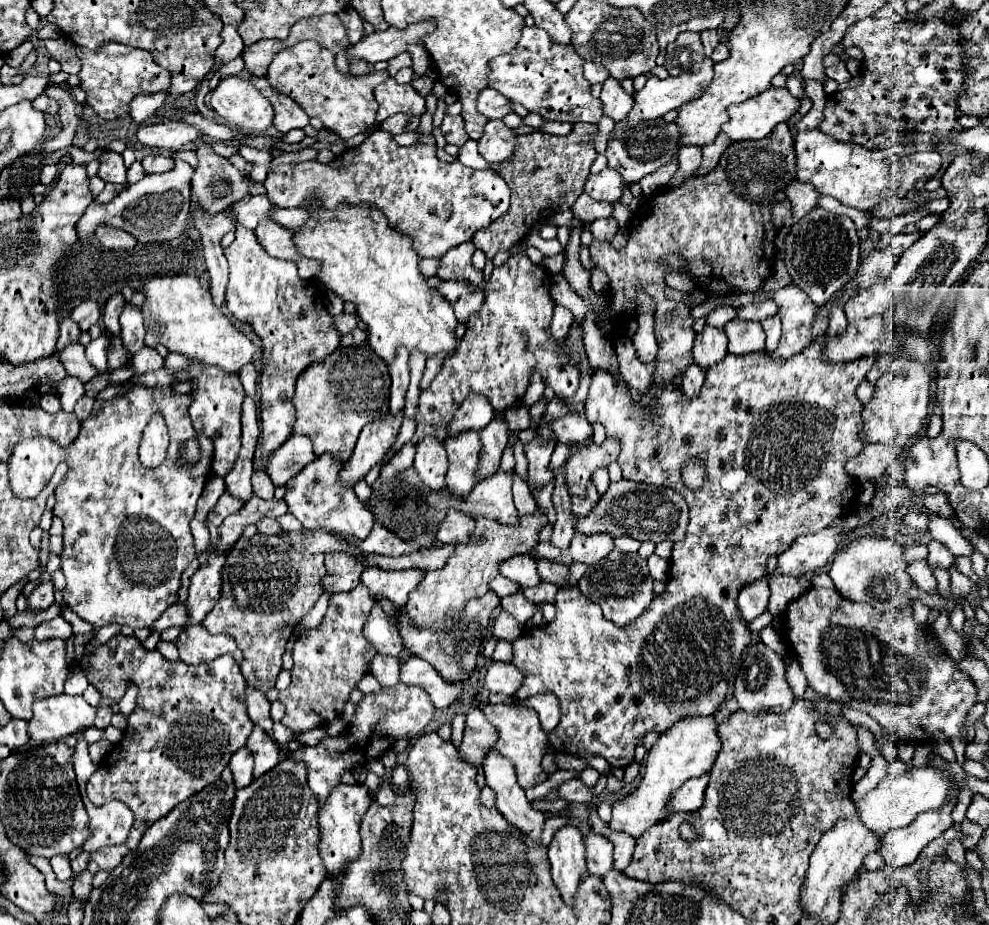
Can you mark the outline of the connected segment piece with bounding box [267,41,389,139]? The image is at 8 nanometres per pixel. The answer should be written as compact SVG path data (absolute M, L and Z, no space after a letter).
M301 41L277 53L277 59L269 65L267 71L269 85L289 95L309 117L319 117L323 125L329 131L337 133L341 139L351 139L369 129L379 129L379 123L375 119L379 105L373 97L373 89L375 85L387 79L389 79L387 69L365 73L361 77L341 73L335 67L335 55L317 41Z

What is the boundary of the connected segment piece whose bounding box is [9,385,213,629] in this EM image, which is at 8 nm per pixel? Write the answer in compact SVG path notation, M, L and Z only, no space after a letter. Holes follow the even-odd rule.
M133 387L125 397L109 399L103 403L101 413L89 417L81 425L79 437L73 441L69 449L61 449L57 443L47 437L33 437L21 441L9 463L9 477L13 493L21 499L37 497L37 493L45 487L45 481L53 477L53 463L59 463L61 457L69 463L67 479L57 487L57 505L55 513L63 521L63 551L61 551L61 571L65 575L63 599L67 607L77 613L83 621L93 627L105 627L111 623L129 625L133 629L151 629L153 621L161 617L161 613L177 603L177 591L181 587L179 579L185 567L195 557L193 535L189 523L195 515L195 503L201 497L205 483L209 481L211 461L213 461L213 443L207 435L195 433L189 419L189 401L193 395L173 393L171 387ZM161 413L165 415L165 423L169 429L169 449L163 465L157 469L147 469L141 465L137 449L141 441L141 433L149 419ZM189 437L199 437L201 443L201 461L193 467L177 465L177 449L179 443L185 443Z

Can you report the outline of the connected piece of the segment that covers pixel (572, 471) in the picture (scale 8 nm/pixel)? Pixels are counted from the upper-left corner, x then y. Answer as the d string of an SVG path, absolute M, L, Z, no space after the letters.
M607 437L601 445L587 445L579 449L565 465L565 475L567 475L567 485L571 495L585 495L587 483L591 475L597 469L605 469L609 463L617 461L621 447L613 437Z

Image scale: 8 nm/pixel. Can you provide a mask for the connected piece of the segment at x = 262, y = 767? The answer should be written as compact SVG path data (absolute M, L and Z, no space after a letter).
M257 725L253 727L253 733L249 735L245 747L251 751L251 755L255 759L255 777L261 777L263 773L271 771L279 763L277 743Z

